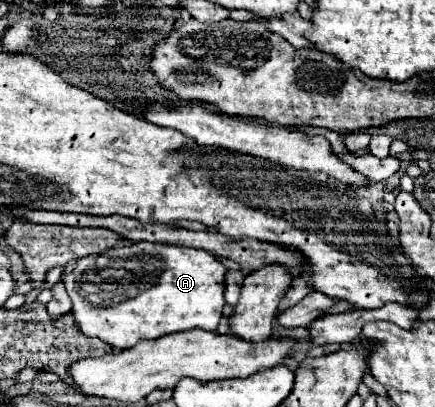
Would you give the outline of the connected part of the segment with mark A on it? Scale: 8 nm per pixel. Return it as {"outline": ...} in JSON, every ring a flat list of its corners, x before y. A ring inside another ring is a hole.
{"outline":[[133,242,127,246,117,246,99,256,81,258,63,276,63,282,73,300,75,322,79,324,83,334,101,338,117,350,127,350,141,340,155,340,181,330,217,330,225,306,225,274,227,268,205,250,153,242]]}

